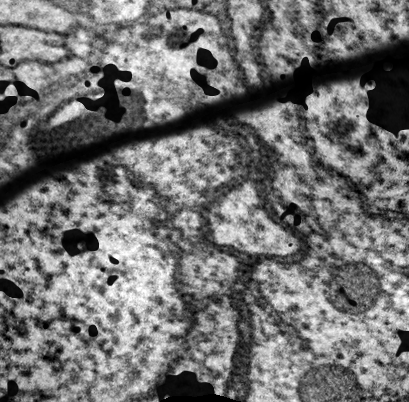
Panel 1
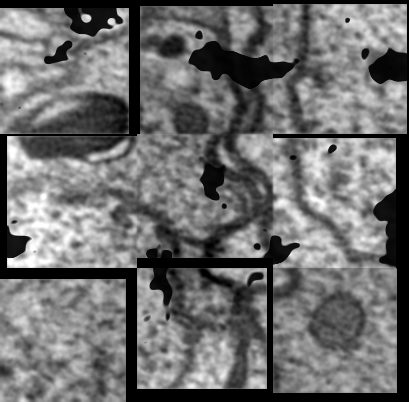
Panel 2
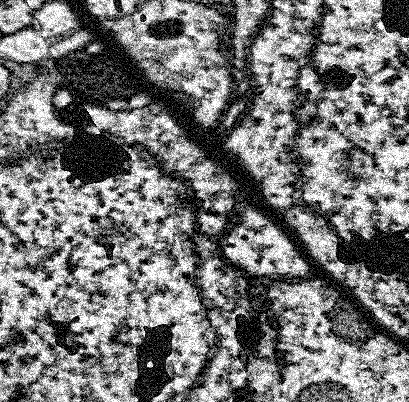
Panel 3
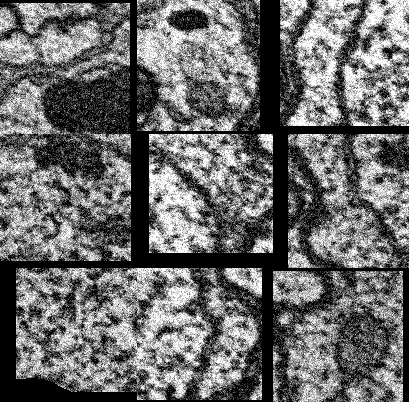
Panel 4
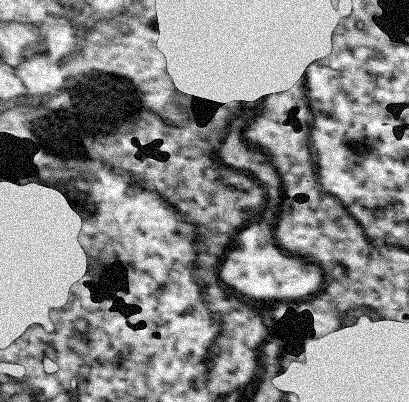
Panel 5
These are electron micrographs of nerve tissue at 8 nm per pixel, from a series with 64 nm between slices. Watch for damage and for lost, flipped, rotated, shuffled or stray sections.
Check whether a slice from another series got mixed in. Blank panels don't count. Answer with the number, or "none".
none

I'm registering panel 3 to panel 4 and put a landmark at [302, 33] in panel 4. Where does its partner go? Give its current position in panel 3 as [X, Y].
[260, 36]

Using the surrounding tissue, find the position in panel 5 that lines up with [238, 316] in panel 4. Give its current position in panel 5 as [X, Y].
[239, 316]

